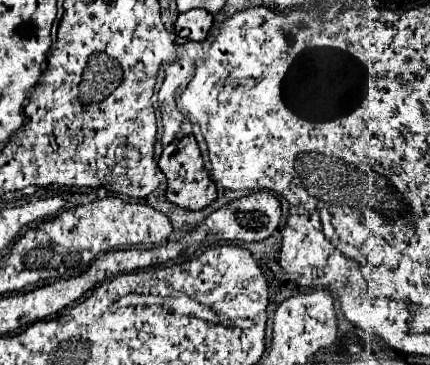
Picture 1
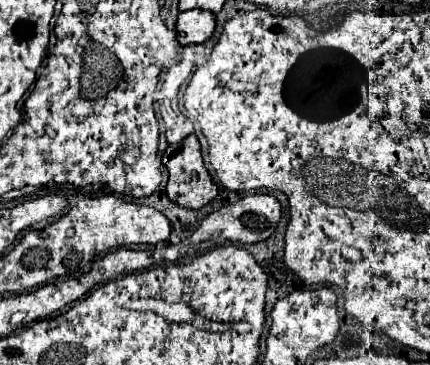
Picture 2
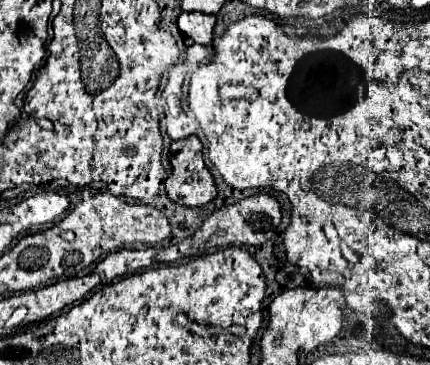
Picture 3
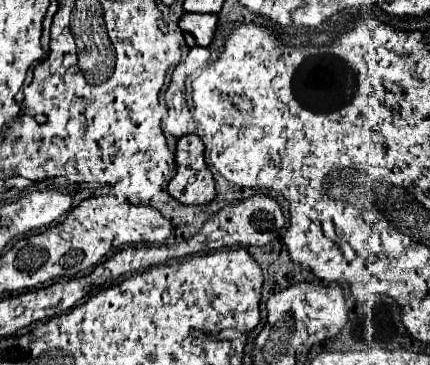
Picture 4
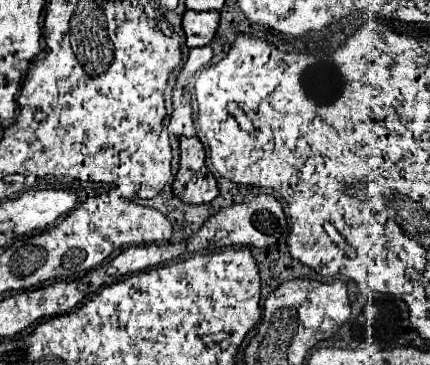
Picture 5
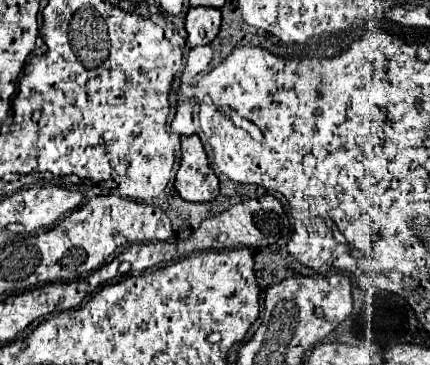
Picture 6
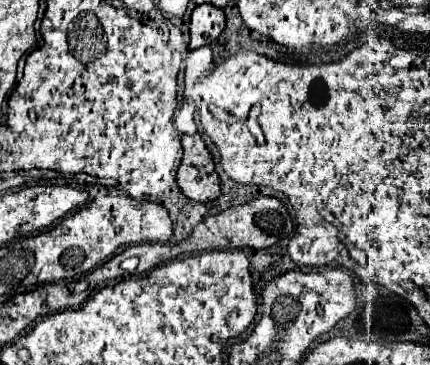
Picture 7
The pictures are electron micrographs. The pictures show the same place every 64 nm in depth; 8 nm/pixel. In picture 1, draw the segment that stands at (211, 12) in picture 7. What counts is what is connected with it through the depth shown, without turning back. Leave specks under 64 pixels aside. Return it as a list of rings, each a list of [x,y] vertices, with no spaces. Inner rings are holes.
[[[188,10],[188,12],[182,12],[178,14],[178,20],[176,20],[176,32],[180,32],[182,28],[188,28],[190,30],[190,36],[186,40],[196,40],[196,42],[204,42],[210,28],[212,28],[212,22],[214,22],[214,16],[210,12],[204,12],[204,10]]]

